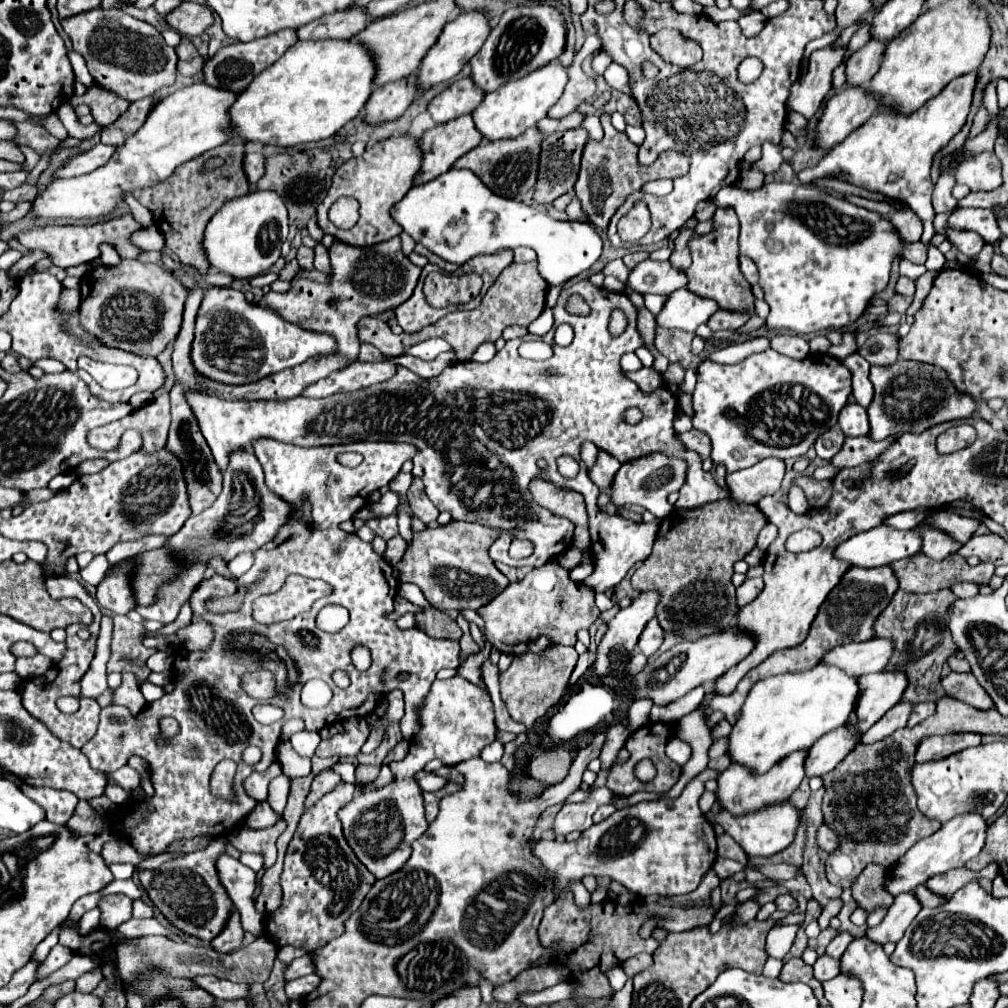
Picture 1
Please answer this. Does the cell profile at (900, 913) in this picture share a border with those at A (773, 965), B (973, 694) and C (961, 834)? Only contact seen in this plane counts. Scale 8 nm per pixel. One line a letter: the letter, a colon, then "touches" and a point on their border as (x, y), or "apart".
A: apart
B: apart
C: touches (902, 892)

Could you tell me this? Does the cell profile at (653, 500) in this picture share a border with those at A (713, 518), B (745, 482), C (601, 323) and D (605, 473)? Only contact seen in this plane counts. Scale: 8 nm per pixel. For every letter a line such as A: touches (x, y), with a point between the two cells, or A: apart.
A: touches (667, 515)
B: apart
C: touches (665, 454)
D: touches (614, 477)

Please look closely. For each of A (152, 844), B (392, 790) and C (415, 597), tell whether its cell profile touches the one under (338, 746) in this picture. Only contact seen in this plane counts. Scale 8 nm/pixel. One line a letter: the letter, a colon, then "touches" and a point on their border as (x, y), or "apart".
A: touches (352, 717)
B: apart
C: apart

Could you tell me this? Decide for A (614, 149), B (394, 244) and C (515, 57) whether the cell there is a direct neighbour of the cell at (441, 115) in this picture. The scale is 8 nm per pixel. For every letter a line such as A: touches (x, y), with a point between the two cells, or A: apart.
A: apart
B: apart
C: touches (476, 85)

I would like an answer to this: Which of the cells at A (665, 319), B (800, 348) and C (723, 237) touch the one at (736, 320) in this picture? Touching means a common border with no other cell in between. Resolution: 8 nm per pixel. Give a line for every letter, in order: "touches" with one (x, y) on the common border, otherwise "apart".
A: touches (712, 315)
B: apart
C: touches (736, 310)

